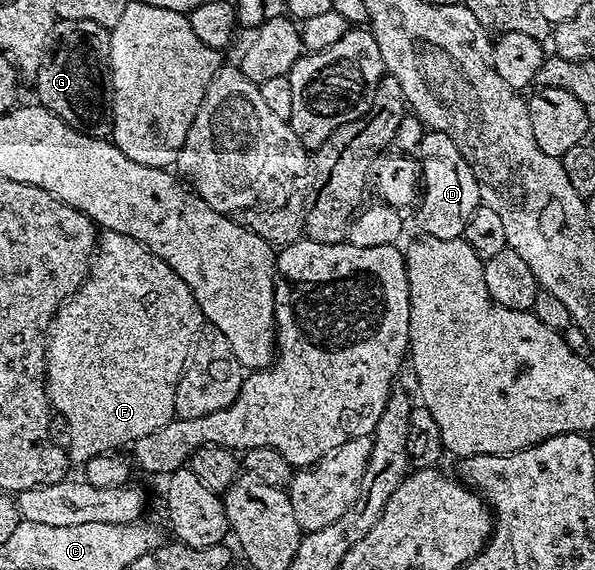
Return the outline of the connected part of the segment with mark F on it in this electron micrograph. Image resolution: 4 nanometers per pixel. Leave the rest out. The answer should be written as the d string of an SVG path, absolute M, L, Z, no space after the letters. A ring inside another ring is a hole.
M107 229L100 234L93 264L89 266L89 275L86 277L84 285L61 306L61 310L53 317L53 322L49 325L47 348L45 350L45 376L47 378L49 400L52 408L58 414L61 412L65 416L66 423L69 424L67 452L74 462L84 463L96 457L116 454L118 451L121 451L124 445L125 448L132 446L134 441L143 439L143 435L151 435L163 428L169 421L174 420L175 391L178 383L181 382L182 375L185 374L185 367L191 356L193 343L201 331L202 324L201 309L197 305L195 295L187 287L187 283L183 283L183 279L179 279L179 275L175 275L175 271L171 271L171 267L167 267L167 263L163 263L163 259L156 257L143 243L139 243L119 231ZM77 333L129 333L127 335L129 339L125 339L127 345L125 345L123 351L113 351L111 353L111 349L109 351L103 349L97 355L97 351L93 353L93 351L85 351L85 349L75 349Z

